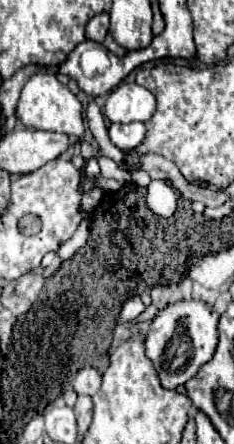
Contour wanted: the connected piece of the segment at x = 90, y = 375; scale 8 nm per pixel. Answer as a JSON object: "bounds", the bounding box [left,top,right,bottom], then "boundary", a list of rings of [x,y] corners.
{"bounds":[73,367,101,395],"boundary":[[[83,367],[73,381],[73,389],[79,395],[95,395],[99,387],[101,387],[101,373],[95,367]]]}

